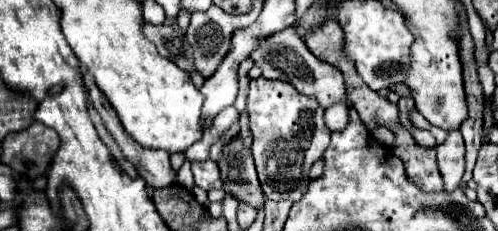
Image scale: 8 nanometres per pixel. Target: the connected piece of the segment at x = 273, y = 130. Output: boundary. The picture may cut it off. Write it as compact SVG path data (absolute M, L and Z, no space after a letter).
M263 76L251 80L247 94L249 124L253 132L253 158L267 200L297 202L309 188L309 170L329 146L331 130L323 122L323 110L311 98L297 94L287 82L271 82Z

